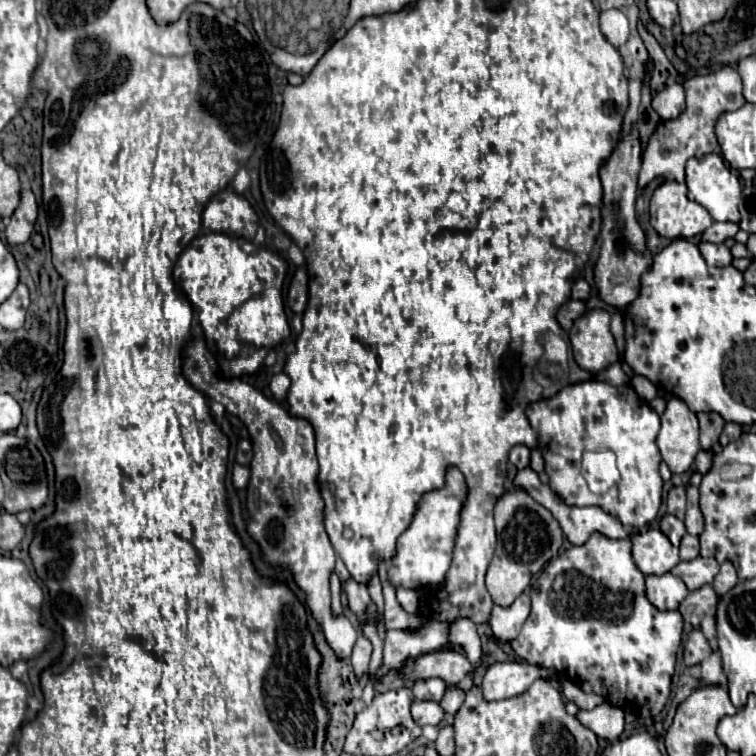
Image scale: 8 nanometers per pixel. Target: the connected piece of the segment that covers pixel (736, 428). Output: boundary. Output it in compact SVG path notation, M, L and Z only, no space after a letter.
M728 422L728 424L724 426L724 430L722 430L720 444L722 444L722 446L726 446L728 442L736 440L740 434L742 434L742 426L740 426L740 424L734 424L734 422Z

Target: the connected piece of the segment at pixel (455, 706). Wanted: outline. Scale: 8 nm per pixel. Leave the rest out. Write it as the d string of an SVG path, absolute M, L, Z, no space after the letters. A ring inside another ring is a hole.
M446 690L440 706L446 714L456 714L460 710L462 702L464 702L464 692L462 690Z

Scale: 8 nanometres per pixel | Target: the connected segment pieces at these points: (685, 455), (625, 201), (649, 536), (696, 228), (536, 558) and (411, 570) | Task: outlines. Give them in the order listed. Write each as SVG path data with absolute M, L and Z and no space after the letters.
M676 396L666 404L656 444L672 474L684 474L700 450L698 418Z
M638 132L624 134L614 146L612 154L604 160L600 168L600 178L604 186L602 196L602 230L600 230L600 256L594 266L594 282L598 288L598 296L618 308L626 310L640 294L640 276L646 274L654 256L646 246L644 230L636 216L636 196L638 196L638 172L642 166L642 140Z
M646 530L632 538L632 556L636 566L642 574L650 576L662 576L680 562L678 548L672 546L672 542L660 532L660 530Z
M664 182L650 200L650 224L664 238L694 238L702 234L712 218L706 208L688 200L686 186L680 182Z
M524 490L506 492L500 502L496 502L494 510L498 546L496 554L486 572L486 588L494 600L494 604L508 608L530 584L532 576L550 562L550 558L558 556L558 550L564 542L564 534L560 524L552 518L552 514L532 500Z
M448 466L444 486L438 490L430 490L420 498L410 526L400 534L396 542L396 554L390 562L390 572L388 572L388 580L394 588L402 586L412 590L422 590L428 594L436 594L436 588L438 590L444 588L446 574L452 564L452 552L458 534L456 528L460 526L460 512L466 498L468 498L468 486L464 474L456 466Z

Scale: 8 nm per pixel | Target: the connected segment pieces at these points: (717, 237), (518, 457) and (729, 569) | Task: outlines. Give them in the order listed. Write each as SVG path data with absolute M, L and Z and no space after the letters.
M714 222L704 234L702 234L702 242L724 242L726 238L734 238L738 232L738 224L734 222Z
M514 446L510 450L510 458L508 458L516 468L526 468L530 462L530 450L526 446Z
M724 562L724 564L720 566L720 572L716 574L712 586L714 586L716 594L722 596L722 594L726 594L728 590L732 590L732 588L736 586L736 582L738 582L738 576L736 576L734 566L732 566L730 562Z

